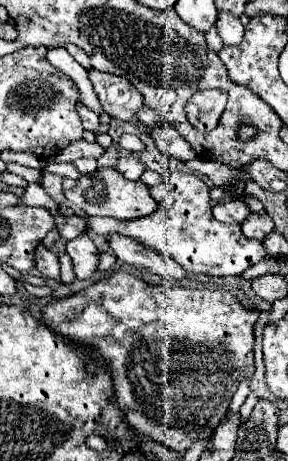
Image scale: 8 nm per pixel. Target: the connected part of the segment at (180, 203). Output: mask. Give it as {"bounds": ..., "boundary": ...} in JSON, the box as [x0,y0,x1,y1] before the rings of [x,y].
{"bounds":[84,173,264,277],"boundary":[[[172,173],[170,175],[170,195],[158,203],[158,209],[142,219],[118,221],[108,217],[84,217],[86,229],[90,233],[102,235],[106,241],[112,235],[128,235],[140,241],[144,247],[152,247],[164,255],[176,259],[176,263],[188,273],[208,275],[208,277],[228,277],[240,275],[250,265],[264,259],[264,247],[260,241],[248,239],[240,233],[240,225],[226,225],[212,217],[210,187],[194,173]]]}

